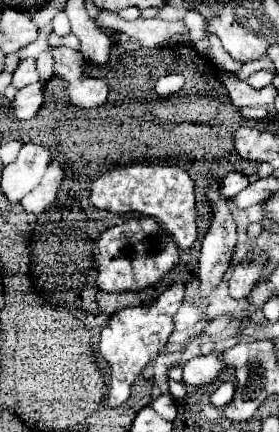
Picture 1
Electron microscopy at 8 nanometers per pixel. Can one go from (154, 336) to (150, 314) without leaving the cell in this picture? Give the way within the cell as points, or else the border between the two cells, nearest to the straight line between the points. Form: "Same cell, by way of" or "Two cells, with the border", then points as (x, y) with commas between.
Same cell, by way of (154, 337), (146, 337)

